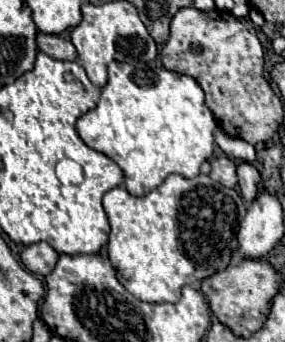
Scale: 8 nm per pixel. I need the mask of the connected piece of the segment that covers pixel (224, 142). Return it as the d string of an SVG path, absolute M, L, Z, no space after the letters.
M217 126L215 130L215 142L227 156L233 156L237 160L247 160L247 162L253 162L255 158L255 148L249 142L241 138L231 138L221 126Z

